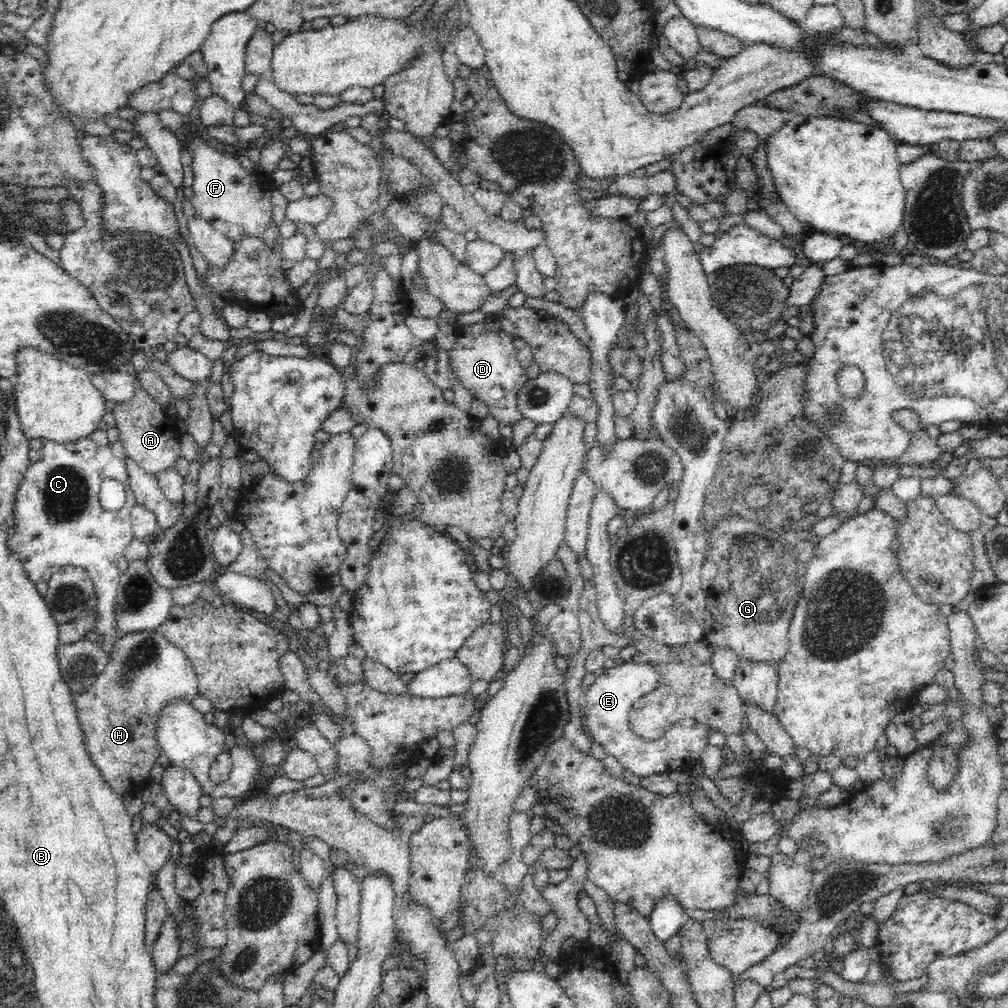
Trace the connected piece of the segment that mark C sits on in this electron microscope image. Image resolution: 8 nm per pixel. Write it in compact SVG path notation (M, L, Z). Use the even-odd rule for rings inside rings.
M41 439L40 460L30 461L25 478L15 496L14 517L16 520L16 535L10 535L8 543L20 553L21 565L29 573L29 579L38 584L42 575L52 566L65 567L74 565L82 567L91 575L98 604L95 606L95 623L93 631L98 634L97 645L107 654L114 648L116 640L122 635L115 630L114 604L118 594L119 576L118 560L132 542L134 531L132 528L131 510L137 503L134 491L129 483L129 474L125 461L116 457L112 449L100 446L92 439L75 440L73 443L58 444L51 440ZM106 479L118 480L126 488L126 502L118 511L108 512L102 508L99 501L99 492L102 482Z

